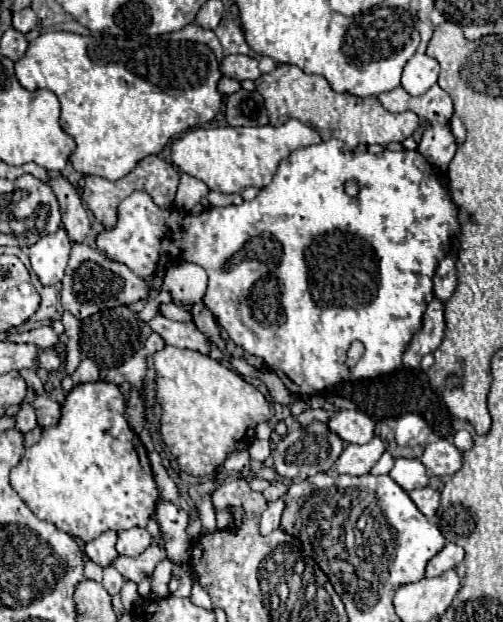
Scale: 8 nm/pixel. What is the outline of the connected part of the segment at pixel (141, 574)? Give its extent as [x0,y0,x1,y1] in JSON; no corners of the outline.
[115,544,165,584]

